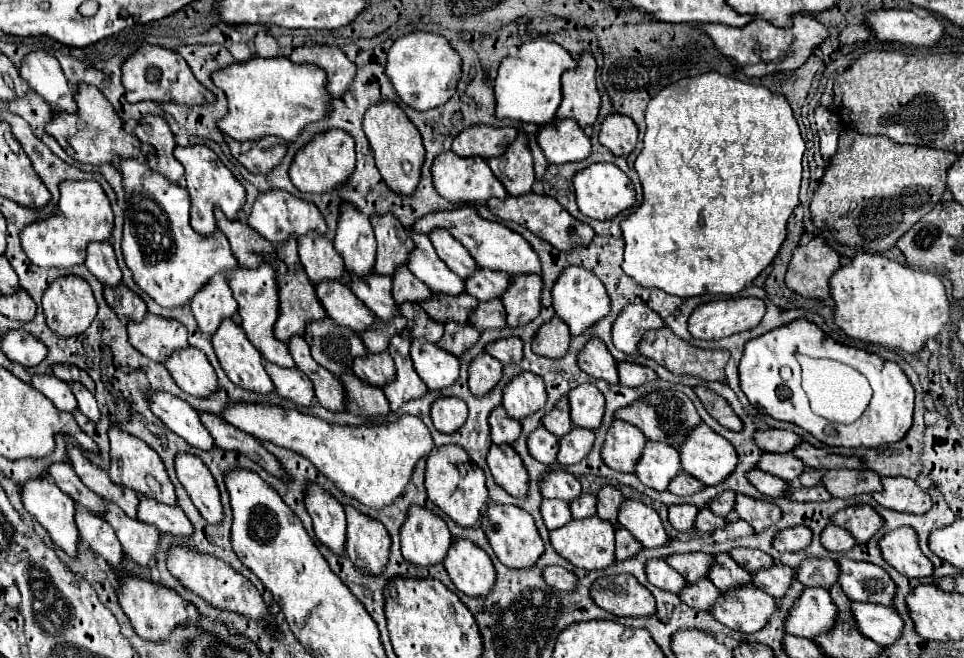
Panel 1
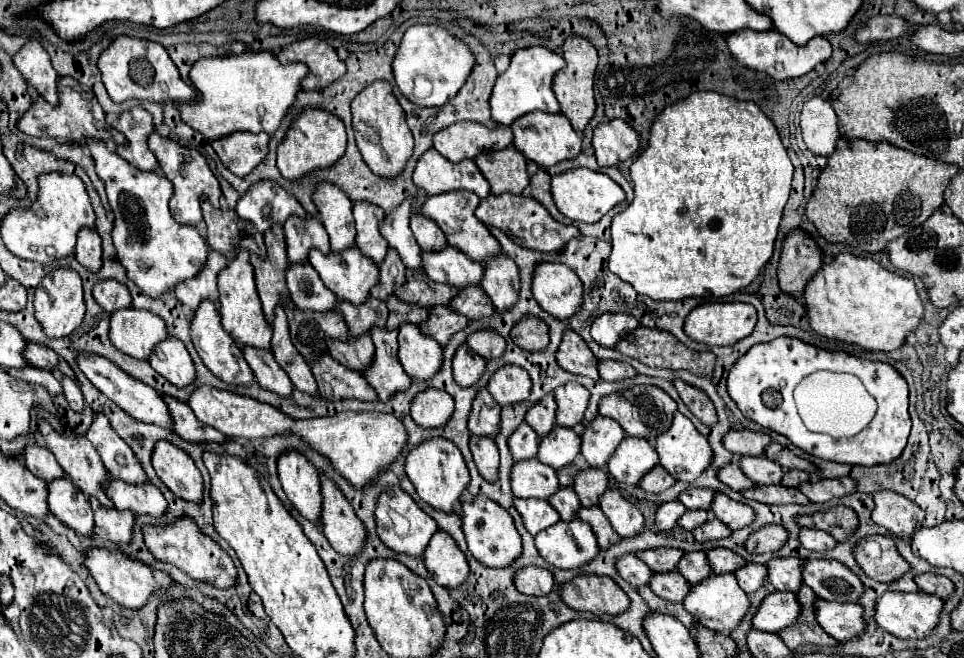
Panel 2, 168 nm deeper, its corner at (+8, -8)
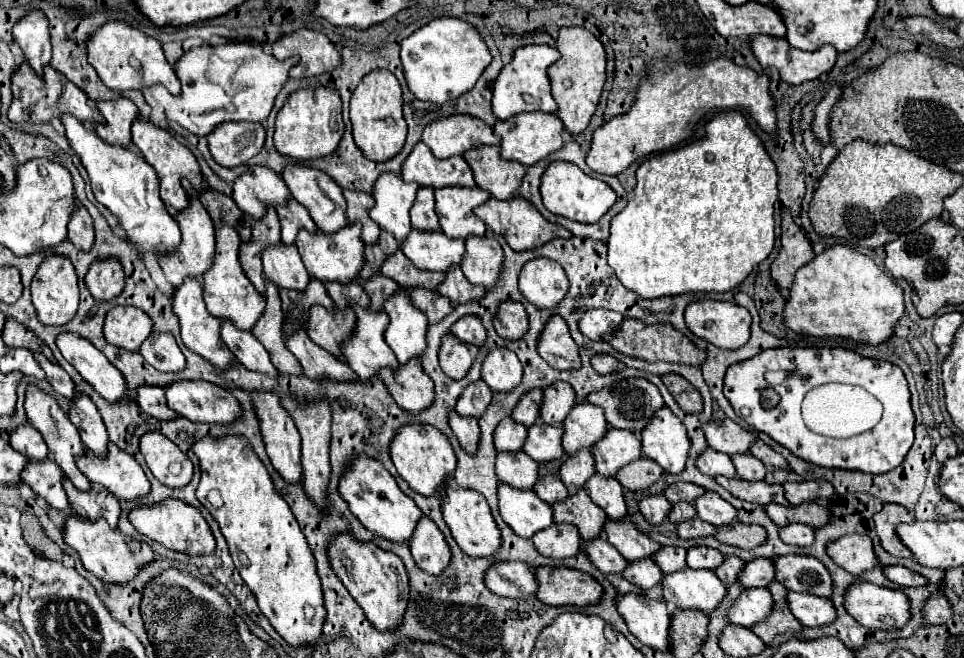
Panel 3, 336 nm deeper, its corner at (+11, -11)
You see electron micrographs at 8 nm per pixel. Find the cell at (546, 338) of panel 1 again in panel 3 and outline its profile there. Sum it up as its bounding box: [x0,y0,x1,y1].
[492,301,528,339]

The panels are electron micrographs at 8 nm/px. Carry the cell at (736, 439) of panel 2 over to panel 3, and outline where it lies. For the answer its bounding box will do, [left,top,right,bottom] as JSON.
[704,419,756,455]

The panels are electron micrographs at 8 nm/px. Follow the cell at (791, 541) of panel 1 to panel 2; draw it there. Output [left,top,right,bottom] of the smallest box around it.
[745,526,787,554]

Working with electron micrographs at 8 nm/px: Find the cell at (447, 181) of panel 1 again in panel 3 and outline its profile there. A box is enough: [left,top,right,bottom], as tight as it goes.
[402,141,476,189]

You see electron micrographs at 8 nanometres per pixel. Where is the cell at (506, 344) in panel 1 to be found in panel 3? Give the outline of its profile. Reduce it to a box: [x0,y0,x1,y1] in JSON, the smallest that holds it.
[452,315,484,347]

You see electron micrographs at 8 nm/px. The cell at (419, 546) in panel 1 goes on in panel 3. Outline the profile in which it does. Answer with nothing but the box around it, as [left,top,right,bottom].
[338,455,420,543]

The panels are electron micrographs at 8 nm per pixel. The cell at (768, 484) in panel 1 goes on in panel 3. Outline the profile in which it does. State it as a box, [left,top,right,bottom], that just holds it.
[696,447,736,477]

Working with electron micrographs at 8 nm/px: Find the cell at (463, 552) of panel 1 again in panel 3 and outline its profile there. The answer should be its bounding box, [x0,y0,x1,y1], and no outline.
[408,515,450,575]

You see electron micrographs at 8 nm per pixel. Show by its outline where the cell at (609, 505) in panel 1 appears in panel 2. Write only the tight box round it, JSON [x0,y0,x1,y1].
[575,468,609,508]

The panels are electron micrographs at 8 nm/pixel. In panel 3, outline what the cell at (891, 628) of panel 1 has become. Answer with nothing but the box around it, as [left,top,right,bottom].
[786,591,836,627]

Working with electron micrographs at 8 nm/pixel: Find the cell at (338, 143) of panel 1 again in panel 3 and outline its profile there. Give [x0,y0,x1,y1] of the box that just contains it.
[274,87,344,161]

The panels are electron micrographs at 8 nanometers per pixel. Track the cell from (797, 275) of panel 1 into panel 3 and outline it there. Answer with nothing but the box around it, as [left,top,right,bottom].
[770,209,814,289]

